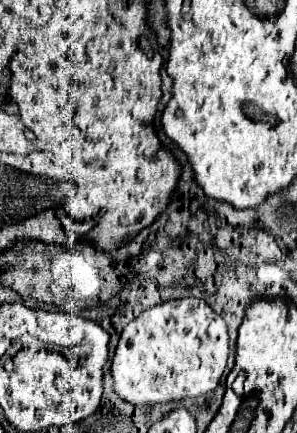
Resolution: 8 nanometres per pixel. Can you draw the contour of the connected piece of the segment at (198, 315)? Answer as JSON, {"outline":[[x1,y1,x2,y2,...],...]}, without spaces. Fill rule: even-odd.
{"outline":[[202,299,166,301,144,311,122,331,112,361,114,391,134,405,198,397,216,389,226,359,228,333,220,315]]}

